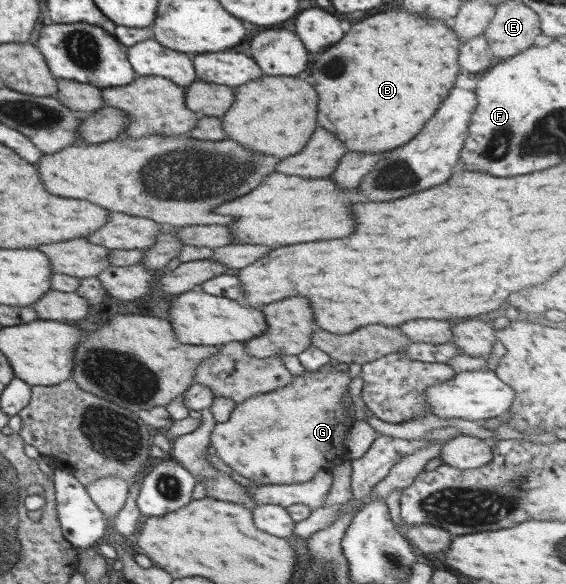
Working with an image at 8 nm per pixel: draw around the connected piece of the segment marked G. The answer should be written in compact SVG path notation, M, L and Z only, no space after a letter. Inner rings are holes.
M332 366L323 371L319 368L292 375L288 385L235 404L226 421L214 424L208 450L239 476L261 485L291 485L311 481L316 472L328 470L345 454L344 438L354 424L346 413L346 406L350 405L351 400L348 396L350 381L348 372L336 371Z

